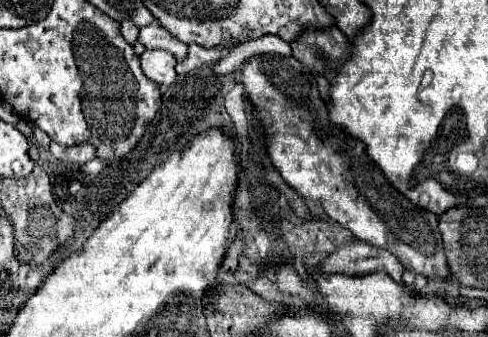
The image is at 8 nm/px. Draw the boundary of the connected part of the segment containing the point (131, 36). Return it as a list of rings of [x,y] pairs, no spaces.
[[[122,21],[122,23],[120,23],[120,33],[122,33],[122,37],[126,39],[126,43],[130,43],[130,45],[136,43],[138,31],[140,31],[140,29],[138,29],[134,23],[130,23],[130,21]]]

